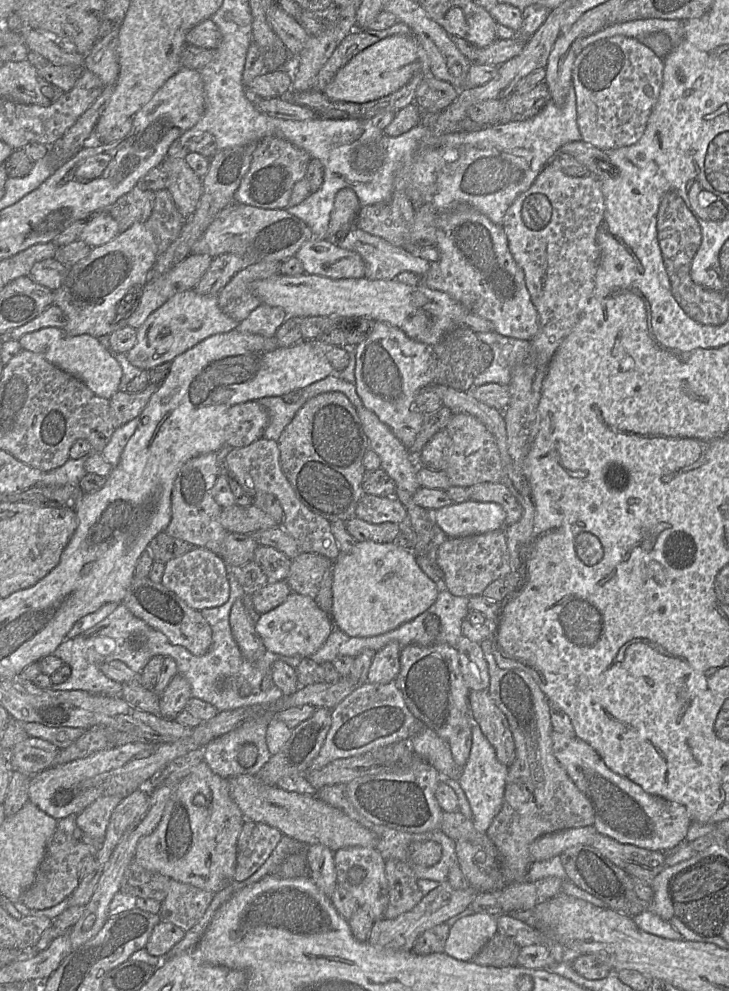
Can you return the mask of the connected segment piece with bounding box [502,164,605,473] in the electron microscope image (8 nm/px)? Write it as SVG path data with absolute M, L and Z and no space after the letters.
M547 164L532 186L521 193L508 208L503 229L510 252L522 268L526 287L539 316L539 330L530 341L533 356L530 362L519 366L509 386L510 402L503 412L507 431L508 451L515 465L524 473L524 461L529 450L529 435L536 417L543 380L549 363L561 344L581 317L594 289L600 251L596 236L605 211L605 201L598 179L592 175L571 177L551 164Z

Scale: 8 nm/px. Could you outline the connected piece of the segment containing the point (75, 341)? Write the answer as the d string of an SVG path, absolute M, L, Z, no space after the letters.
M47 327L27 333L18 341L23 349L42 355L48 362L81 380L101 398L110 400L119 391L122 368L99 339L93 336L88 334L71 336L64 329Z

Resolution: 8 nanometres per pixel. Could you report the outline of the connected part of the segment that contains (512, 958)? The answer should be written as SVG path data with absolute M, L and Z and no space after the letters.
M496 932L471 962L496 968L517 966L520 948L509 936Z

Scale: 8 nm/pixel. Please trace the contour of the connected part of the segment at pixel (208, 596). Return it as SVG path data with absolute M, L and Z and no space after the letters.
M195 547L189 552L165 563L161 584L174 592L188 606L196 610L214 608L225 604L230 596L229 566L221 556L204 547Z

